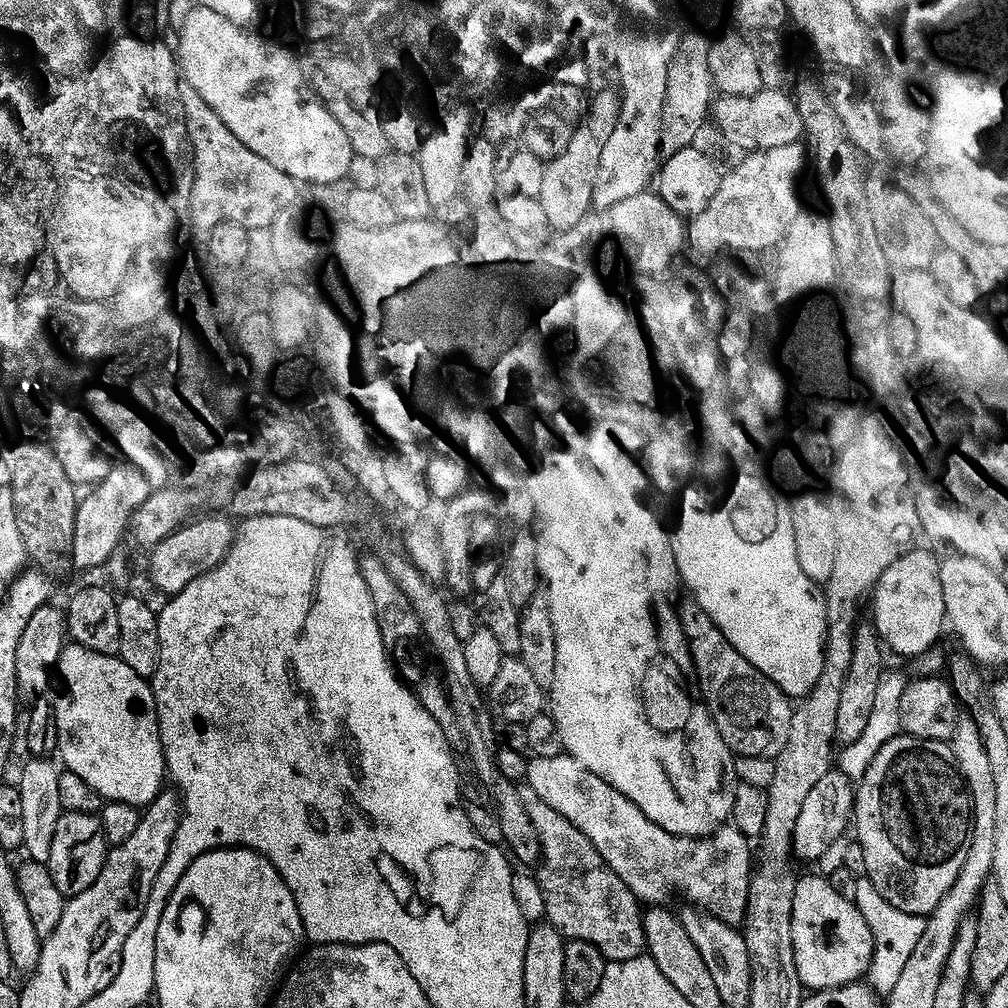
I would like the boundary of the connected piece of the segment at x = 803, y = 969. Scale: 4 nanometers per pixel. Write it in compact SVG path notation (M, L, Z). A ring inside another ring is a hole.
M819 874L801 875L794 890L792 950L796 974L805 989L840 988L844 984L857 983L867 973L872 957L872 935L855 903L836 892L825 877Z

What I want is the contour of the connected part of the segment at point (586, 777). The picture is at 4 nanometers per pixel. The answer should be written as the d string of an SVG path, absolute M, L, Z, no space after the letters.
M561 754L554 758L542 758L532 756L528 760L528 775L526 782L546 802L566 818L602 854L606 866L626 882L626 886L636 895L636 899L648 906L664 906L667 901L677 892L680 896L685 896L689 905L695 906L701 912L708 912L714 918L718 918L726 924L733 926L743 925L744 911L748 905L748 878L752 875L754 867L754 852L748 849L749 837L743 836L732 827L731 823L725 822L709 836L679 836L673 832L668 832L662 826L658 826L645 812L638 810L626 794L614 790L598 774L582 767L575 758L567 754Z

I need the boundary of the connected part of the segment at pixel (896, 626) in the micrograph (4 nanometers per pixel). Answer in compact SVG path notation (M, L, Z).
M913 546L899 556L878 578L870 593L872 617L870 623L877 636L900 656L911 658L933 647L940 636L940 627L945 627L942 582L937 557L932 557L921 546Z

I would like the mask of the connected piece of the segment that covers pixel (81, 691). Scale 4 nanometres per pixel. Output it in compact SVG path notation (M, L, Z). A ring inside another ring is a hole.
M75 642L65 643L64 649L60 651L60 656L56 659L54 672L55 675L60 675L60 693L57 694L56 700L51 701L54 722L56 723L56 752L61 760L59 763L67 771L78 774L78 778L82 778L82 782L86 782L86 786L94 789L105 801L117 800L123 804L146 806L161 792L160 779L163 781L166 776L164 753L160 747L160 718L156 715L156 699L152 693L151 683L145 677L139 676L134 670L130 670L130 666L126 666L126 662L122 662L119 655L98 654L94 650Z

